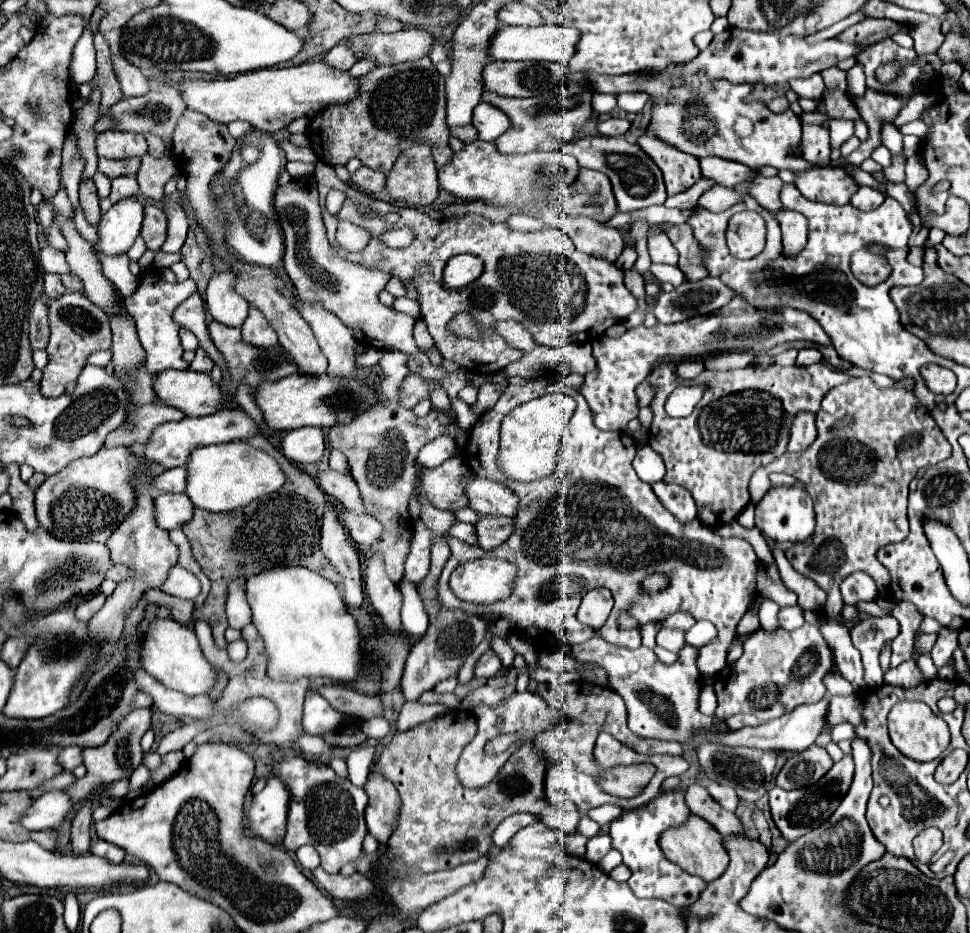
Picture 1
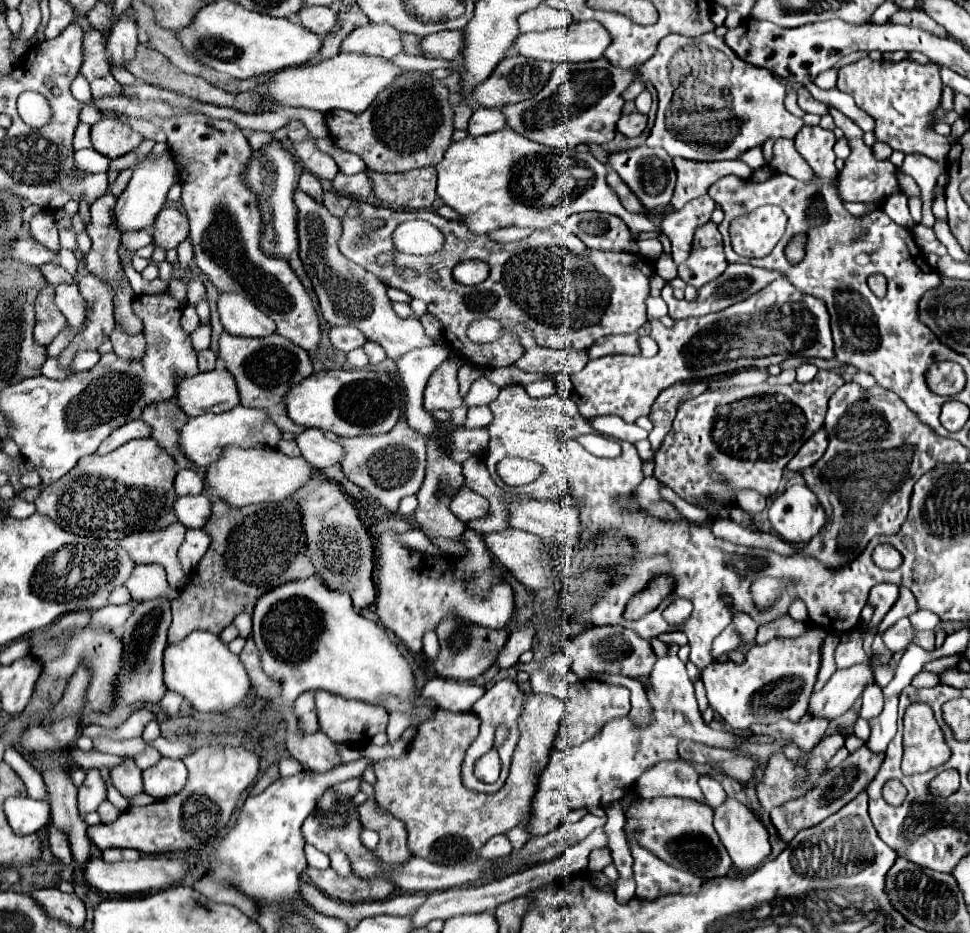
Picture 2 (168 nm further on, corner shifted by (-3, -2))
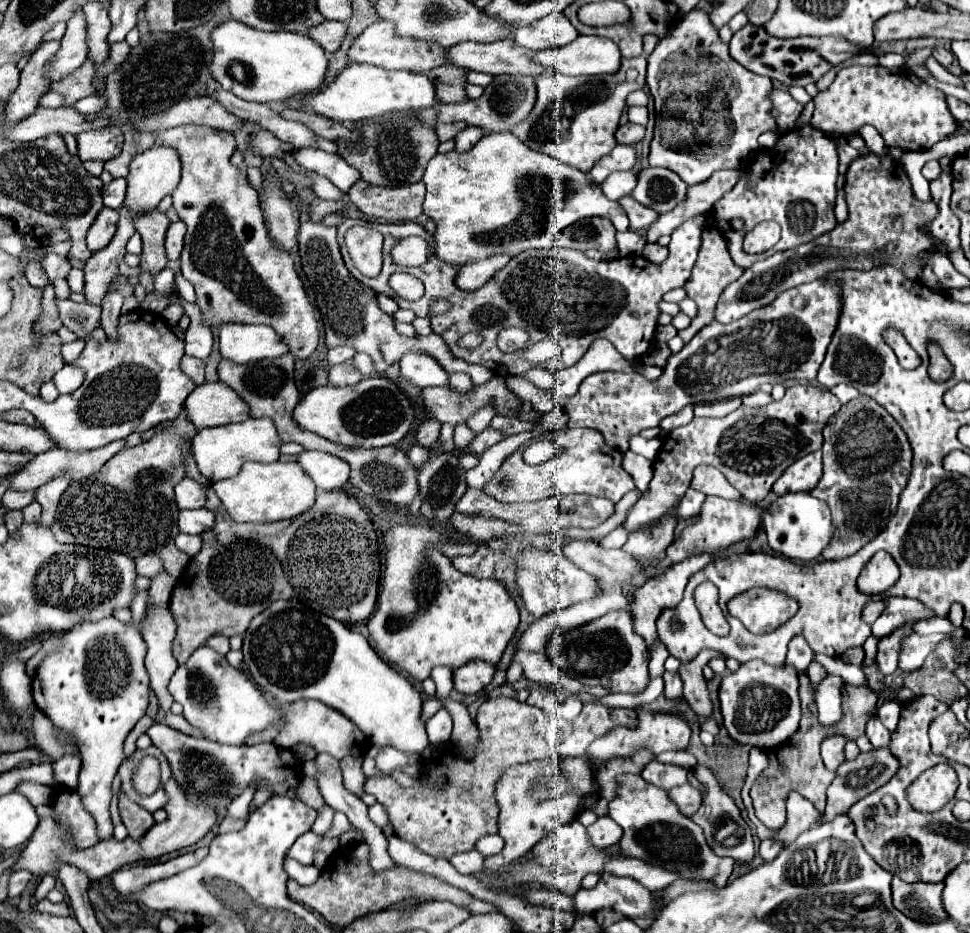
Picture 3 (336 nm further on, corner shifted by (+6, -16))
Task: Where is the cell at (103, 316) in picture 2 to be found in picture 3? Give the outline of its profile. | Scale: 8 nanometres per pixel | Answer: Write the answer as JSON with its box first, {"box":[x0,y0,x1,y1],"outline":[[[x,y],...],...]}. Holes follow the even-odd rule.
{"box":[85,206,135,304],"outline":[[[125,206],[119,208],[119,226],[117,232],[107,244],[107,248],[101,248],[95,252],[87,264],[85,264],[85,296],[91,304],[101,304],[103,296],[107,292],[107,286],[111,280],[119,274],[119,262],[125,256],[125,244],[135,234],[133,218],[129,216],[129,210]]]}

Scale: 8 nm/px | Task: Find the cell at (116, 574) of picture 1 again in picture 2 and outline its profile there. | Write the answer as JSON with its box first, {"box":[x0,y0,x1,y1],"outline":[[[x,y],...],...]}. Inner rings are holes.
{"box":[124,564,180,602],"outline":[[[156,564],[134,566],[134,570],[132,570],[132,574],[124,586],[130,590],[132,600],[138,600],[138,602],[156,600],[156,598],[166,598],[172,602],[180,594],[176,588],[172,588],[166,582],[164,568],[156,566]]]}

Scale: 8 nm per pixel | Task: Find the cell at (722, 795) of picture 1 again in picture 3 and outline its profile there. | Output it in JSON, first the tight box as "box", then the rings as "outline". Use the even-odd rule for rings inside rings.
{"box":[667,784,701,816],"outline":[[[691,784],[675,786],[675,788],[667,790],[667,794],[677,804],[679,812],[683,812],[685,816],[691,816],[695,812],[695,808],[699,808],[699,804],[701,804],[701,790],[693,788]]]}

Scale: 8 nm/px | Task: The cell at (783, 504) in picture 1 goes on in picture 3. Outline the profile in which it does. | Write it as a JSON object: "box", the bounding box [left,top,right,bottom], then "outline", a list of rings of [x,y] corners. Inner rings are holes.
{"box":[763,492,835,564],"outline":[[[789,492],[785,496],[779,496],[765,510],[763,528],[767,532],[769,546],[777,554],[791,558],[795,562],[803,562],[803,564],[819,560],[823,548],[827,548],[827,544],[831,542],[833,532],[835,532],[829,504],[811,496],[809,492]]]}

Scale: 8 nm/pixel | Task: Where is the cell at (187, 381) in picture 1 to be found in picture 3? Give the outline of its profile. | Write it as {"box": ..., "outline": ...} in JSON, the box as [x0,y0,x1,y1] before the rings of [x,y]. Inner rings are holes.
{"box":[185,380,249,428],"outline":[[[221,380],[197,386],[185,400],[185,412],[197,428],[223,426],[249,418],[247,402]]]}

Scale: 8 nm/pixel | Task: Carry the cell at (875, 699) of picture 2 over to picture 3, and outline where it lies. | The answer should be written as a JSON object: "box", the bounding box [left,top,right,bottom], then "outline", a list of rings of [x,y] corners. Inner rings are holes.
{"box":[867,718,891,748],"outline":[[[875,718],[867,724],[867,738],[875,748],[887,748],[891,742],[891,732],[881,724],[879,718]]]}

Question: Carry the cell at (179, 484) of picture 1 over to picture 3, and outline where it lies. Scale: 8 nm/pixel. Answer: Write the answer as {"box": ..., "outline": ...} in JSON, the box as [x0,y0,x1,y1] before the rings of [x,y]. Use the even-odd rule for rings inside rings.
{"box":[175,478,207,510],"outline":[[[183,478],[183,480],[175,486],[175,498],[177,498],[179,510],[205,506],[205,500],[207,500],[205,488],[207,488],[207,484],[199,484],[197,480]]]}

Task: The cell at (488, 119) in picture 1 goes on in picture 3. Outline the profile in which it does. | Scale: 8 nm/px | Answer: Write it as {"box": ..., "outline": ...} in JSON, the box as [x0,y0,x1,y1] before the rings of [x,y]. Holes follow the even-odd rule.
{"box":[455,126,483,152],"outline":[[[467,126],[465,130],[461,130],[457,136],[455,136],[455,150],[457,152],[469,152],[481,138],[483,138],[483,130],[481,128],[475,128],[475,126]]]}

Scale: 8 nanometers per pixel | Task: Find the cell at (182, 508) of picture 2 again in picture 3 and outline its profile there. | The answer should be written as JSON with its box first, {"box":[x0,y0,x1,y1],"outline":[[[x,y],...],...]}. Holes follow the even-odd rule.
{"box":[177,508,215,534],"outline":[[[207,508],[181,510],[177,524],[179,524],[179,530],[185,532],[185,534],[203,534],[203,532],[213,528],[215,514]]]}

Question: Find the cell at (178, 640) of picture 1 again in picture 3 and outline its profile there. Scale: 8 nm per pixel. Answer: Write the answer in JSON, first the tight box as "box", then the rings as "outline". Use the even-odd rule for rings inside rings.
{"box":[169,646,283,746],"outline":[[[207,646],[197,648],[187,664],[177,668],[169,682],[169,692],[173,700],[183,706],[185,720],[201,730],[205,738],[221,744],[245,746],[245,740],[251,734],[263,732],[283,720],[283,712],[267,702],[257,684],[251,682],[245,672],[229,666],[225,656]]]}

